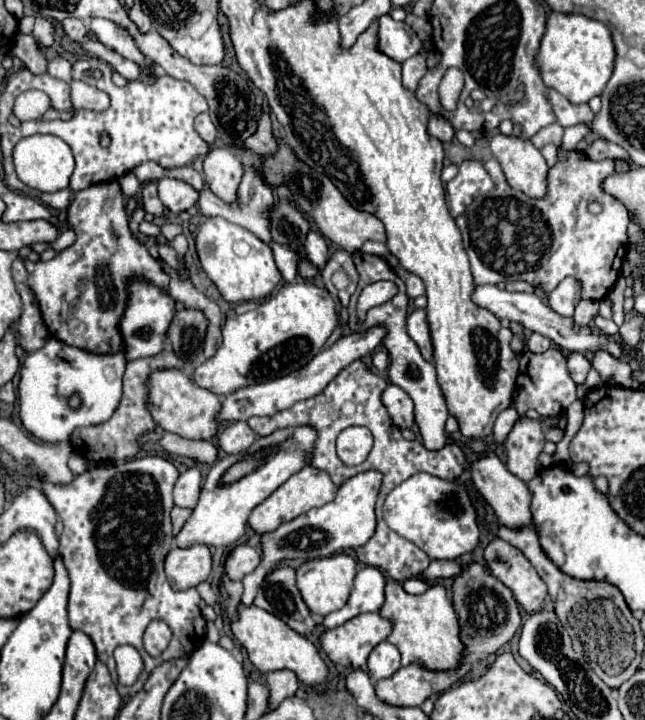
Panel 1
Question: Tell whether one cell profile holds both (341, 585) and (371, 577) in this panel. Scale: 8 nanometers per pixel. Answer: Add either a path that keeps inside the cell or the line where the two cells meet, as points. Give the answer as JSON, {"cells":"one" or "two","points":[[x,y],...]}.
{"cells":"two","points":[[320,619],[336,610],[340,610],[340,608],[343,608],[348,603],[359,566]]}

